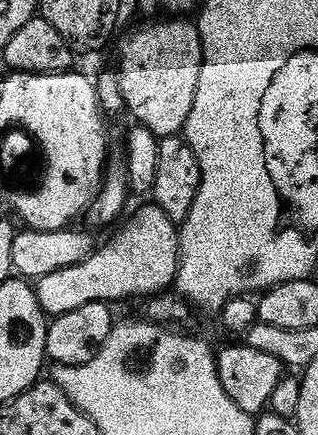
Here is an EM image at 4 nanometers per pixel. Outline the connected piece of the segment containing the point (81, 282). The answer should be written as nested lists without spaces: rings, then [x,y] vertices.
[[[155,203],[142,206],[110,243],[84,262],[62,268],[35,282],[39,307],[49,318],[65,316],[83,305],[116,304],[116,301],[163,294],[174,284],[179,267],[180,238],[177,226]]]

